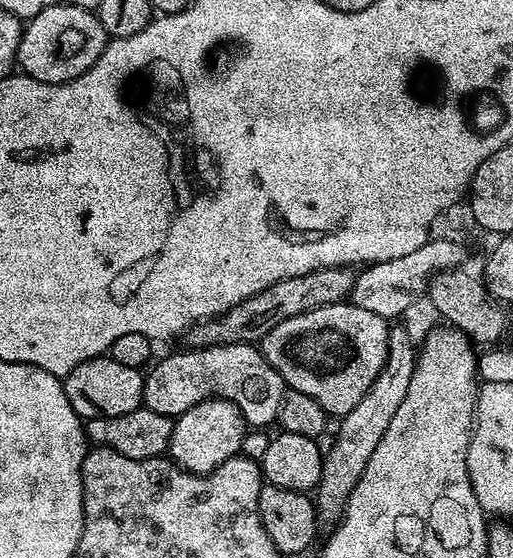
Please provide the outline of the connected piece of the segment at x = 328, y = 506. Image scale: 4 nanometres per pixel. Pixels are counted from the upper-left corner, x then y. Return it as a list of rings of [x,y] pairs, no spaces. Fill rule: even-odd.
[[[393,325],[389,328],[387,349],[389,352],[383,361],[383,369],[379,369],[379,375],[375,377],[371,389],[367,389],[367,393],[363,393],[359,405],[355,405],[355,409],[351,409],[351,413],[340,416],[338,423],[341,424],[337,427],[337,435],[335,434],[329,449],[324,452],[321,461],[321,480],[315,488],[317,513],[322,524],[336,524],[345,514],[345,506],[351,497],[351,489],[355,489],[355,485],[363,477],[363,469],[367,469],[367,461],[371,461],[371,453],[375,453],[375,445],[379,445],[383,433],[387,433],[387,425],[391,425],[391,417],[395,417],[395,412],[399,410],[403,397],[407,397],[407,388],[411,386],[411,377],[417,364],[418,348],[407,335],[407,329],[402,325]]]

